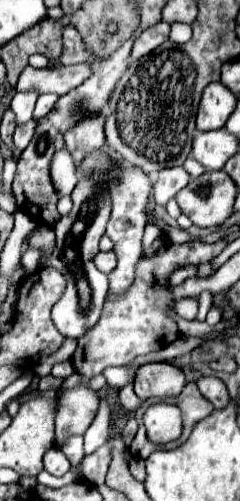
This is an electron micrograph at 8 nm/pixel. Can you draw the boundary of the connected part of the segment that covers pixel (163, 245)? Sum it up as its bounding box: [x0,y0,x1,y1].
[143,230,171,258]

